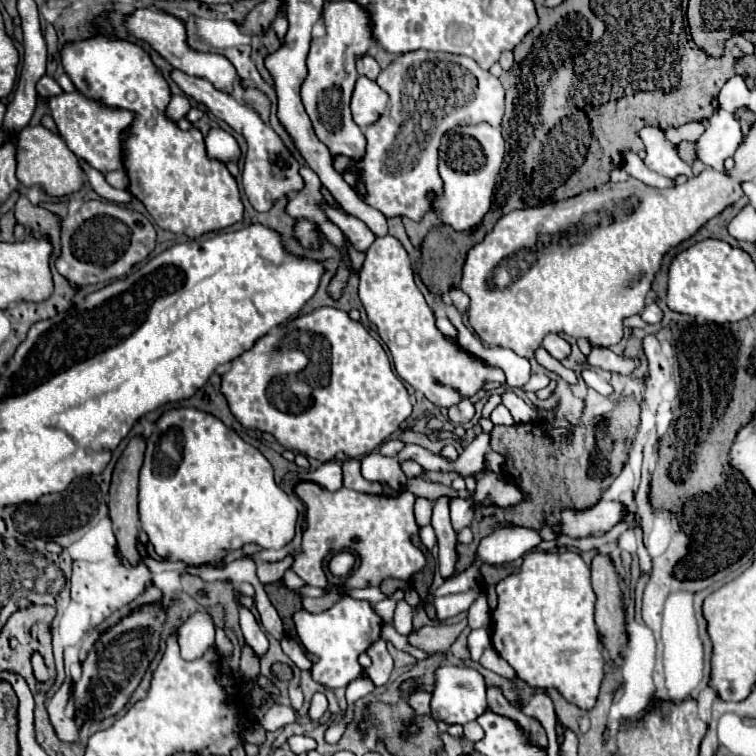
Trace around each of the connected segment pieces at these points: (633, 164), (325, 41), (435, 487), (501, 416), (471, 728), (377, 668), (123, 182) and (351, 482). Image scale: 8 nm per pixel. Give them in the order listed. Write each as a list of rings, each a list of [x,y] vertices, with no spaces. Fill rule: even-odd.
[[[623,149],[623,151],[621,151],[621,159],[623,159],[621,167],[623,167],[631,177],[643,181],[645,185],[651,185],[651,187],[671,187],[671,185],[673,185],[671,179],[667,179],[667,177],[651,171],[635,151]]]
[[[351,1],[327,3],[323,15],[327,25],[327,37],[311,41],[311,51],[307,57],[309,75],[301,87],[301,99],[307,109],[307,115],[311,117],[319,141],[327,145],[331,157],[347,157],[349,161],[361,161],[365,155],[367,141],[359,125],[351,117],[349,99],[357,81],[355,61],[359,55],[365,55],[371,45],[375,45],[375,41],[371,39],[371,21],[367,19],[367,13]]]
[[[411,479],[407,483],[407,489],[413,491],[415,495],[421,495],[421,497],[427,497],[427,499],[439,499],[439,497],[447,497],[449,501],[455,499],[455,497],[461,497],[468,501],[473,501],[473,495],[467,490],[455,491],[451,487],[445,487],[445,485],[439,485],[439,483],[431,483],[427,479]]]
[[[499,405],[499,407],[491,413],[491,421],[493,421],[495,425],[515,425],[515,421],[513,421],[513,417],[511,417],[511,411],[509,411],[507,407],[503,407],[503,405]]]
[[[475,721],[467,723],[467,725],[463,727],[463,737],[469,739],[469,741],[479,741],[479,739],[483,739],[483,729],[481,729],[481,725],[475,723]]]
[[[377,639],[369,649],[367,649],[369,657],[371,657],[371,667],[365,669],[363,673],[371,679],[371,683],[375,687],[383,687],[389,681],[389,675],[393,671],[394,661],[387,651],[387,643],[383,639]]]
[[[121,169],[121,171],[107,173],[107,183],[113,185],[113,187],[117,187],[117,189],[125,189],[127,187],[127,175],[125,175],[125,171]]]
[[[348,459],[342,463],[343,486],[361,491],[361,493],[381,493],[383,485],[377,481],[367,481],[361,475],[361,463],[359,459]]]

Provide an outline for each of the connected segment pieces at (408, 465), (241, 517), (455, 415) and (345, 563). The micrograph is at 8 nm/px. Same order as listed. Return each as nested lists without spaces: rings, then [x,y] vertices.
[[[403,461],[401,463],[401,469],[403,473],[411,479],[411,477],[423,477],[425,475],[425,469],[417,463],[417,461]]]
[[[175,407],[175,409],[169,409],[169,411],[165,411],[155,421],[155,431],[147,439],[145,461],[143,461],[143,467],[141,467],[141,473],[139,473],[139,515],[141,515],[141,527],[149,535],[149,541],[155,547],[157,555],[161,555],[167,561],[185,561],[185,563],[193,563],[193,565],[225,557],[227,553],[233,553],[233,551],[241,549],[245,543],[257,543],[257,545],[265,547],[265,549],[281,549],[281,547],[285,547],[293,539],[297,517],[299,517],[297,509],[291,505],[291,501],[285,495],[285,491],[275,483],[275,479],[273,479],[273,467],[263,457],[263,453],[259,449],[255,449],[253,445],[245,443],[221,419],[217,419],[215,415],[211,415],[207,411],[195,409],[195,407],[187,407],[187,409],[185,407]]]
[[[463,399],[463,403],[457,403],[455,407],[449,409],[449,419],[453,423],[459,423],[459,425],[471,421],[473,415],[475,415],[475,407],[473,407],[473,403],[469,399]]]
[[[341,551],[331,559],[329,569],[335,577],[347,577],[349,571],[353,569],[353,563],[355,563],[355,557],[349,551]]]

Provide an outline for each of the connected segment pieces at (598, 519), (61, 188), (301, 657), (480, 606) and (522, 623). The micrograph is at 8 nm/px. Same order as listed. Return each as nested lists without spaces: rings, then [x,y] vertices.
[[[601,499],[591,511],[563,511],[561,523],[557,529],[569,537],[587,537],[587,535],[603,535],[611,531],[625,517],[625,505],[621,501]]]
[[[43,125],[25,127],[19,135],[19,155],[17,155],[17,179],[25,187],[41,187],[51,197],[65,197],[77,193],[85,183],[85,173],[77,157],[67,149],[61,135],[47,131]]]
[[[281,639],[281,647],[283,647],[283,651],[285,651],[285,655],[301,669],[301,671],[311,671],[311,659],[307,657],[307,653],[297,645],[297,641],[293,641],[293,639]]]
[[[481,593],[479,599],[469,607],[469,627],[479,629],[491,623],[491,609],[487,605],[487,597]]]
[[[533,551],[525,557],[521,569],[497,583],[499,605],[493,611],[493,647],[497,653],[525,679],[531,687],[555,687],[563,697],[581,709],[593,709],[604,678],[605,659],[599,631],[593,619],[595,593],[591,587],[591,569],[575,551],[541,553]]]

